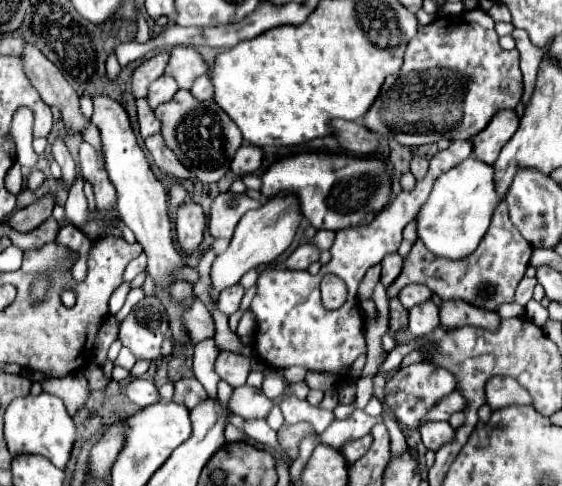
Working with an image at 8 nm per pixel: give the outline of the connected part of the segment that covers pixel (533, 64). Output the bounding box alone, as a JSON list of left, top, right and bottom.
[512,29,544,107]

